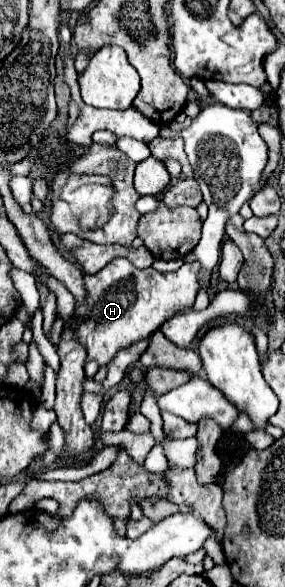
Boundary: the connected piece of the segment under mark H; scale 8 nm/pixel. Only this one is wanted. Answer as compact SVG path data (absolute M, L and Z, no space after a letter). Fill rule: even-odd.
M115 258L97 274L85 274L87 304L77 304L71 328L85 344L87 360L97 360L103 366L113 360L117 350L149 338L179 310L191 308L199 294L199 270L199 262L191 262L177 272L161 274L155 268L137 270L129 260Z

